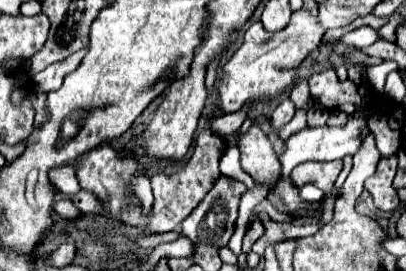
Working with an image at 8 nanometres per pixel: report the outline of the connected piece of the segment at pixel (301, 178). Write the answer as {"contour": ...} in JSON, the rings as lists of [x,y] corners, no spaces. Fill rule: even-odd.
{"contour":[[[330,161],[330,163],[304,163],[294,167],[294,171],[290,173],[294,185],[302,187],[306,183],[314,183],[316,187],[320,187],[324,193],[334,189],[334,181],[338,177],[338,173],[342,171],[342,161]]]}

